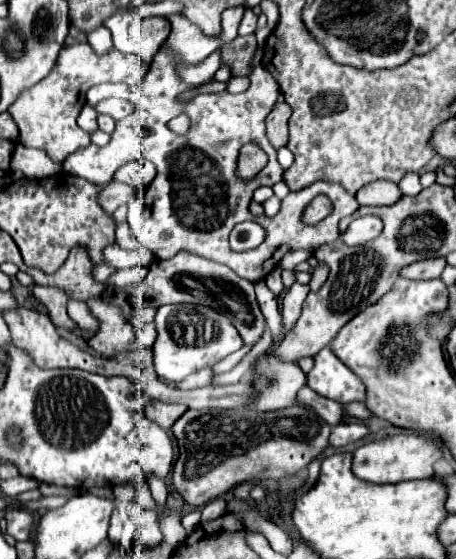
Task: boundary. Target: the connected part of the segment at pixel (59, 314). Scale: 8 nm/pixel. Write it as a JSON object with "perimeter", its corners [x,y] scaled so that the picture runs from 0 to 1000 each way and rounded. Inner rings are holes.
{"perimeter":[[[75,513],[70,517],[70,528],[79,531],[83,542],[92,542],[101,553],[105,553],[105,564],[114,567],[114,578],[132,589],[167,589],[167,578],[149,567],[145,560],[145,542],[154,538],[154,531],[132,521],[132,517],[118,517],[118,513]]]}

